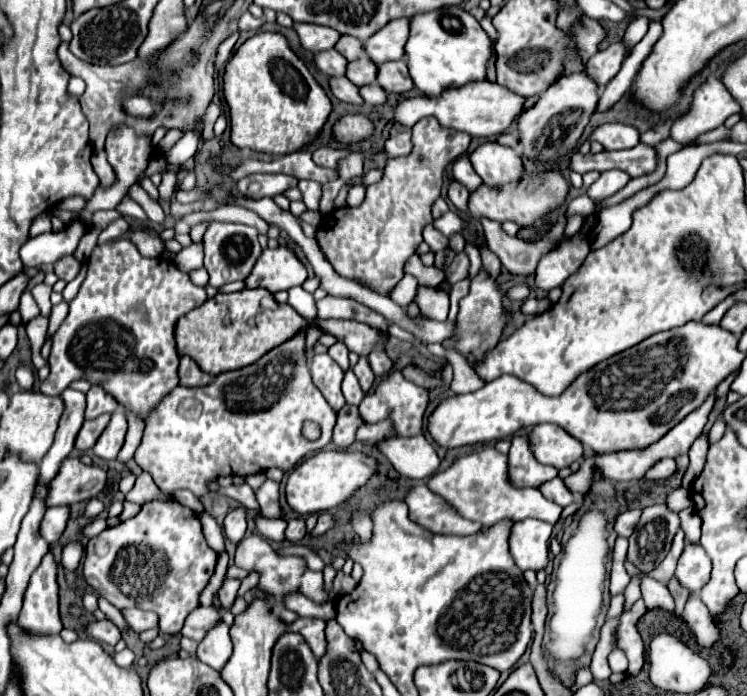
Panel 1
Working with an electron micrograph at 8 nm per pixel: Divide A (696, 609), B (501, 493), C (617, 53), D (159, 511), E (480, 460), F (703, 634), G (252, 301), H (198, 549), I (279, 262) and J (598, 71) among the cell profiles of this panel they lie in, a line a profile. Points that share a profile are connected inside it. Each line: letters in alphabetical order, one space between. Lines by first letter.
A F
B E
C J
D H
G
I

